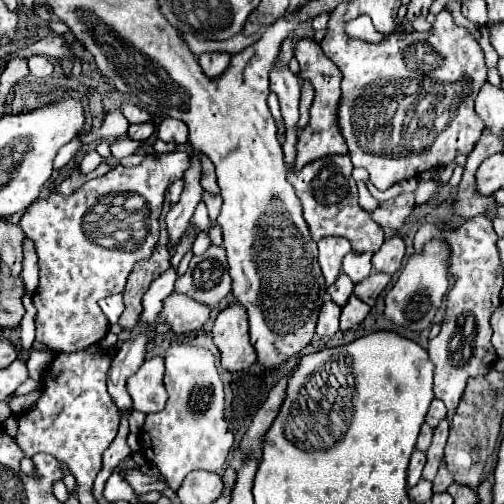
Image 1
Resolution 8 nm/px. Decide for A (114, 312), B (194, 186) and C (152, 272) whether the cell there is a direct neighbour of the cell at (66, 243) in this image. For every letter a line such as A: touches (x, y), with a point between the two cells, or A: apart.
A: touches (101, 308)
B: touches (188, 169)
C: touches (134, 265)

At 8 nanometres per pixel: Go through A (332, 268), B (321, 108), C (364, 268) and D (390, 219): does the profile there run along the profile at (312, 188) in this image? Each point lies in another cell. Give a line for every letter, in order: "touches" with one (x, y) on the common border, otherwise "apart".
A: touches (338, 236)
B: touches (317, 160)
C: touches (362, 251)
D: touches (375, 221)

